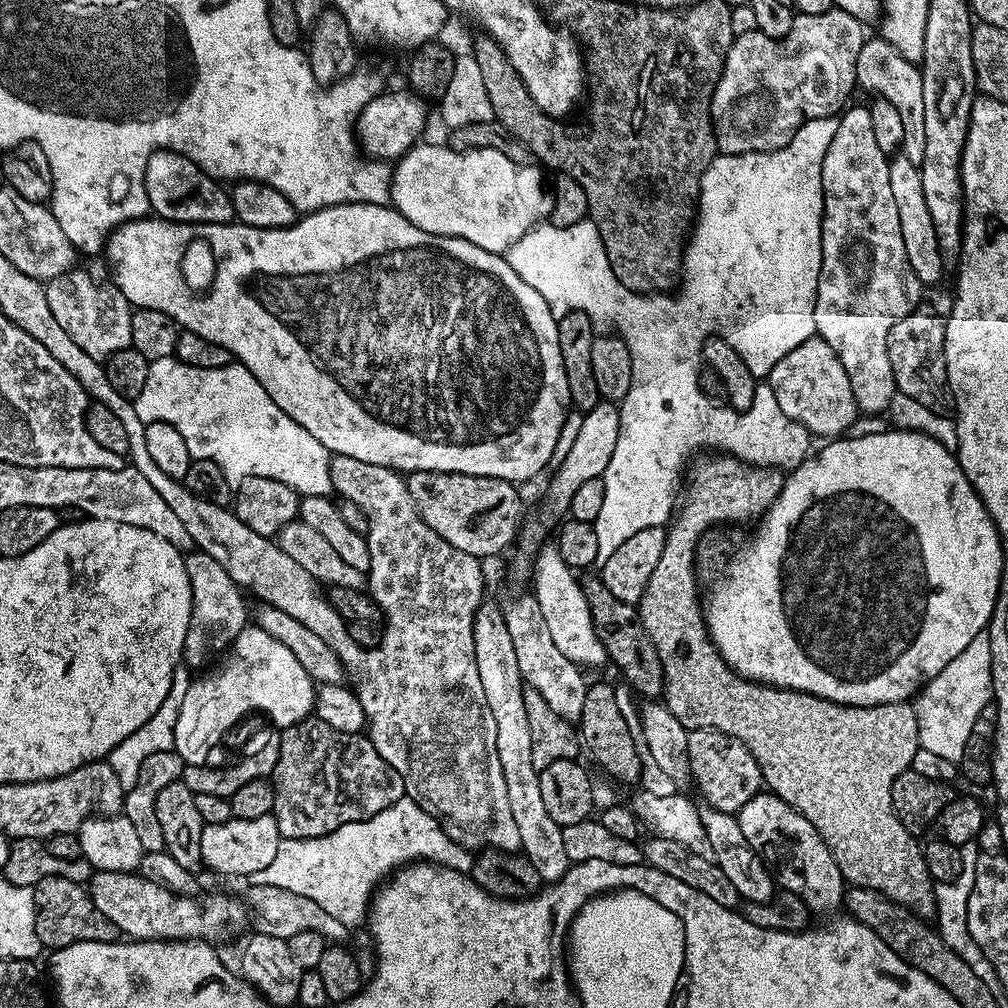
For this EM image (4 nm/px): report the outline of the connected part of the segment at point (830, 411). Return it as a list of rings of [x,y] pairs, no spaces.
[[[822,339],[807,340],[802,342],[802,346],[790,350],[790,354],[786,354],[786,358],[782,358],[782,362],[770,370],[766,383],[774,390],[774,398],[778,398],[782,414],[798,422],[813,437],[843,437],[858,419],[850,378],[846,378],[846,370],[836,349]]]

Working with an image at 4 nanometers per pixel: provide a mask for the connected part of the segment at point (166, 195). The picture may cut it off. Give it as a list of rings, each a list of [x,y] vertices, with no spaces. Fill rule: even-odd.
[[[167,150],[153,152],[144,167],[144,185],[149,209],[159,219],[172,220],[176,224],[233,223],[234,213],[229,189],[182,154]]]

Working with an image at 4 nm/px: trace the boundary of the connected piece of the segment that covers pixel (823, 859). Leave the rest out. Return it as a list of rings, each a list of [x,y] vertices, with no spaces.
[[[771,794],[750,798],[736,814],[746,842],[768,865],[778,881],[779,887],[789,888],[795,899],[809,910],[832,908],[844,896],[846,881],[835,868],[836,863],[818,830],[802,814],[792,810],[786,802],[777,800]]]

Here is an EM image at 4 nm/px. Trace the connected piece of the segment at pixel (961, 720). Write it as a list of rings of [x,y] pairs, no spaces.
[[[982,631],[976,635],[974,642],[970,642],[970,646],[966,646],[966,650],[962,650],[962,654],[958,654],[958,658],[954,658],[954,662],[946,665],[930,683],[920,689],[915,697],[914,707],[918,718],[918,730],[920,731],[920,747],[931,750],[933,754],[938,754],[938,758],[946,758],[953,762],[963,760],[966,742],[974,730],[974,722],[978,722],[982,710],[989,707],[992,699],[990,638],[987,631]]]

